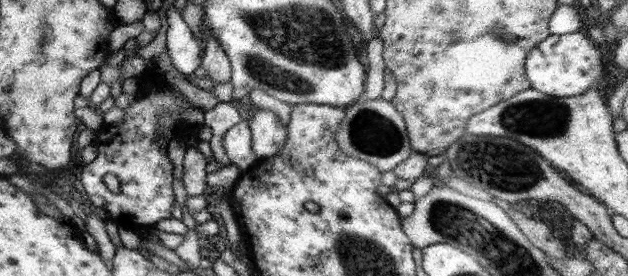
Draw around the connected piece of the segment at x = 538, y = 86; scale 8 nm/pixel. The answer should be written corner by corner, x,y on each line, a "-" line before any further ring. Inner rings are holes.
580,31
549,35
538,42
526,54
524,73
531,89
559,98
583,94
591,85
601,83
601,78
607,74
601,63
599,45

